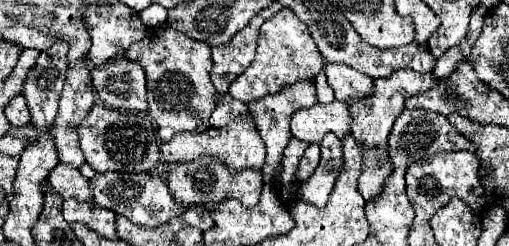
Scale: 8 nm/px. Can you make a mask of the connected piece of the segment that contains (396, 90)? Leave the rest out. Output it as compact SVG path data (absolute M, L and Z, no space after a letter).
M398 71L392 73L390 77L384 79L376 79L374 81L374 97L368 97L366 101L356 101L350 103L350 113L352 113L352 133L354 139L362 145L362 171L358 177L358 191L364 197L364 201L372 201L378 199L386 179L392 175L392 163L390 163L390 155L388 155L388 137L392 130L394 121L404 109L406 99L426 93L428 89L432 89L436 85L436 79L430 73L418 75L418 73L410 73L410 71Z

